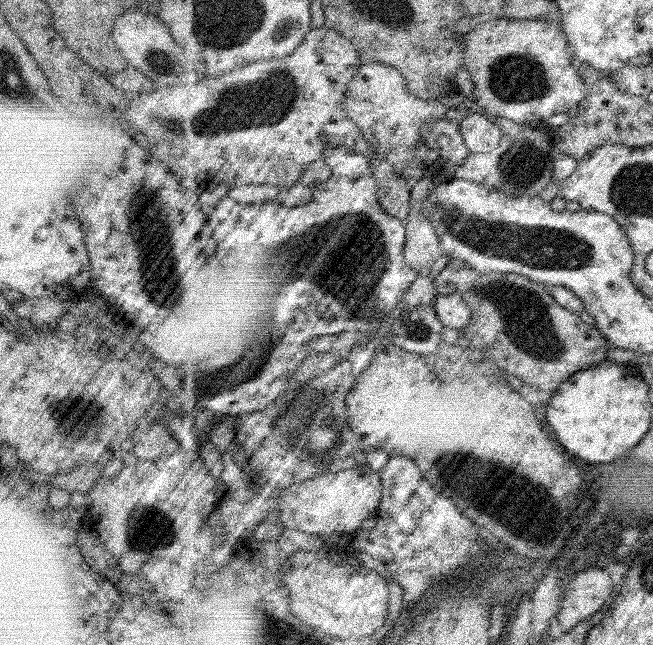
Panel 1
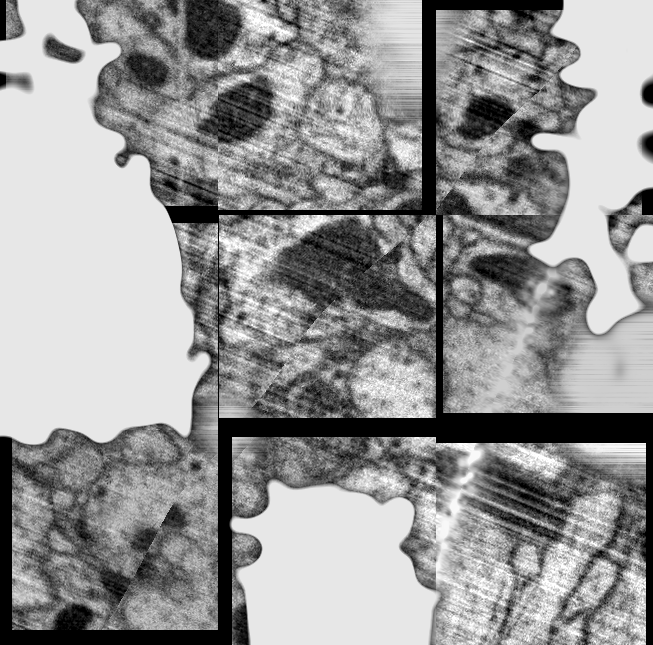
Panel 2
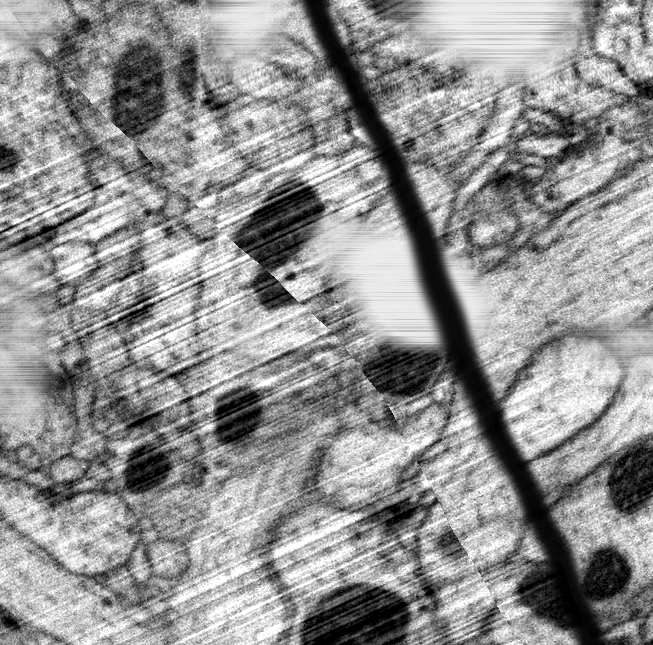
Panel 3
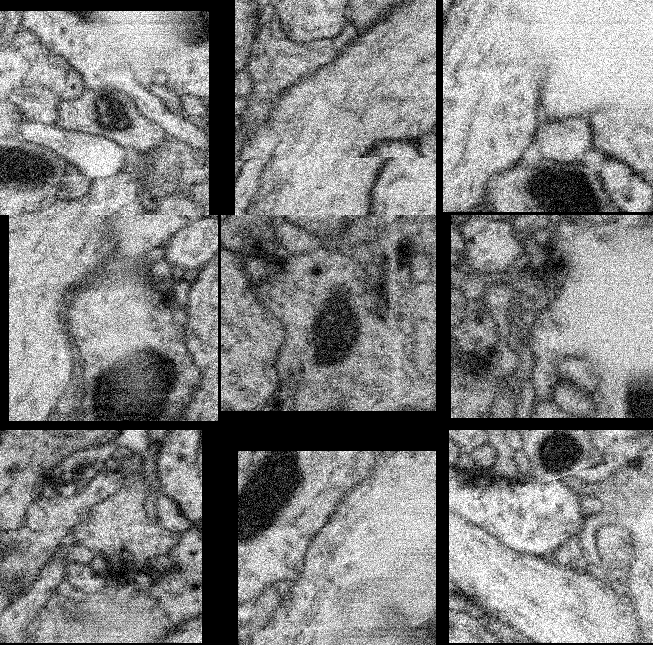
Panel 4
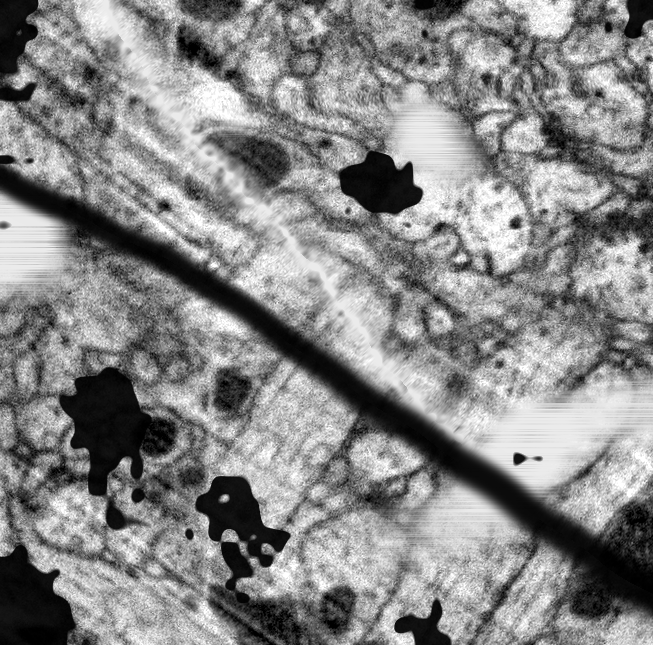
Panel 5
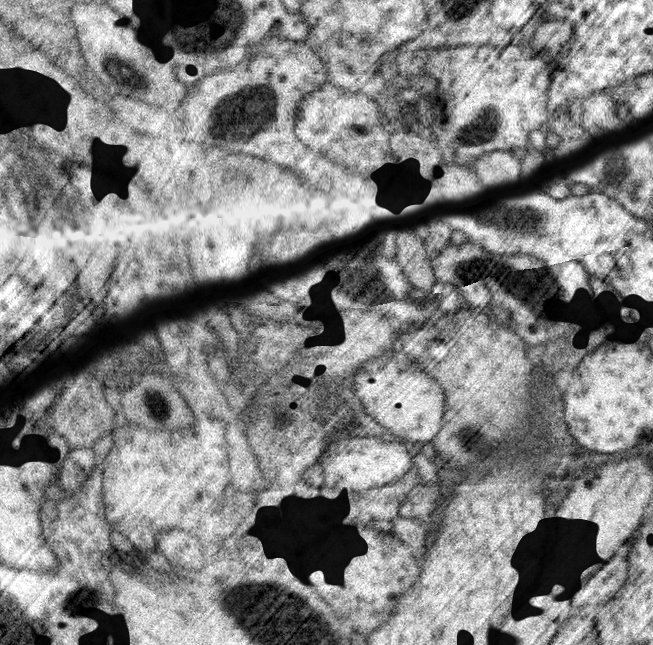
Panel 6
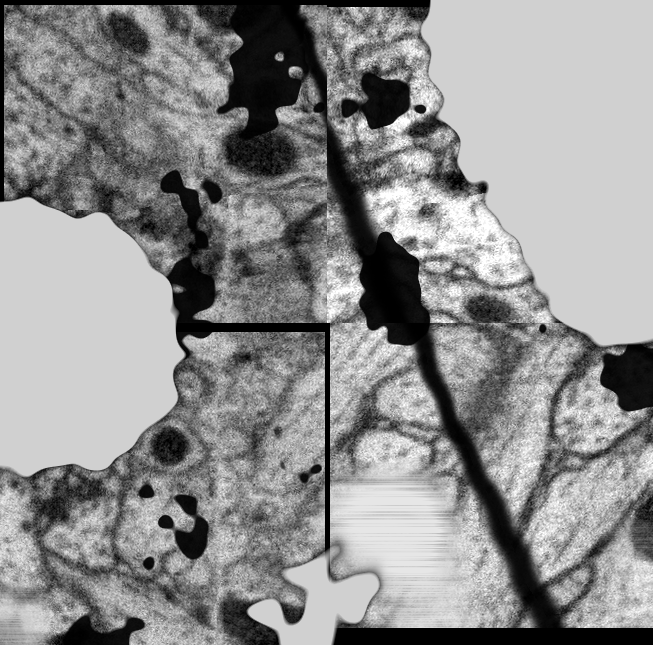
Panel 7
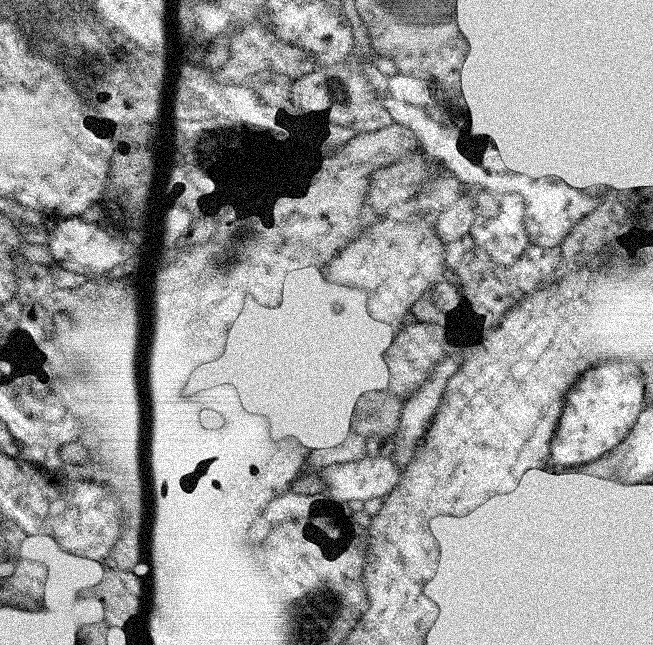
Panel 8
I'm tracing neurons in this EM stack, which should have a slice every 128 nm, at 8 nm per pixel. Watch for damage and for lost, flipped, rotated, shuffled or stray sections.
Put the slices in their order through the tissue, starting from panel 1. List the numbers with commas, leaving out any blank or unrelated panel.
1, 2, 6, 7, 5, 8, 4, 3

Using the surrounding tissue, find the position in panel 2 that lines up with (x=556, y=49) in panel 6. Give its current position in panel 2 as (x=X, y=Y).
(x=547, y=53)

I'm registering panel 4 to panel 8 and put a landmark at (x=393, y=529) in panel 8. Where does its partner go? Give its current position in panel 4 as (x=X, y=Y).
(x=212, y=302)

